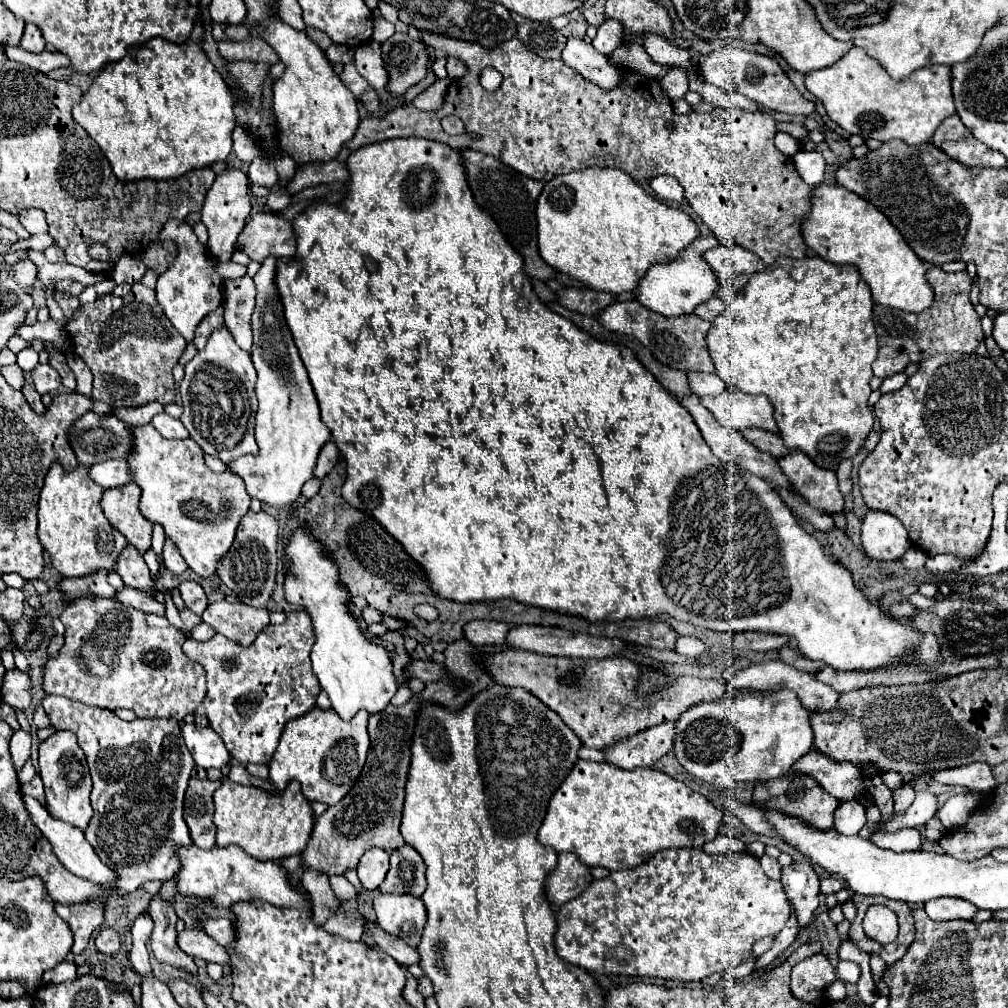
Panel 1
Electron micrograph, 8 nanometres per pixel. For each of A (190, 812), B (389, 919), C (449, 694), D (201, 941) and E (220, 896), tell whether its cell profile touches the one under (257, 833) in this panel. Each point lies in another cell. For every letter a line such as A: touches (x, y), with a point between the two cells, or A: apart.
A: touches (213, 813)
B: apart
C: touches (309, 835)
D: apart
E: touches (247, 852)

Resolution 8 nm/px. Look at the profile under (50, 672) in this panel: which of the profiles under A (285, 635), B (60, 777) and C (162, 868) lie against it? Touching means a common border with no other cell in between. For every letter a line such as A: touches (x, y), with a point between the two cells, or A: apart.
A: touches (199, 664)
B: apart
C: touches (80, 701)

